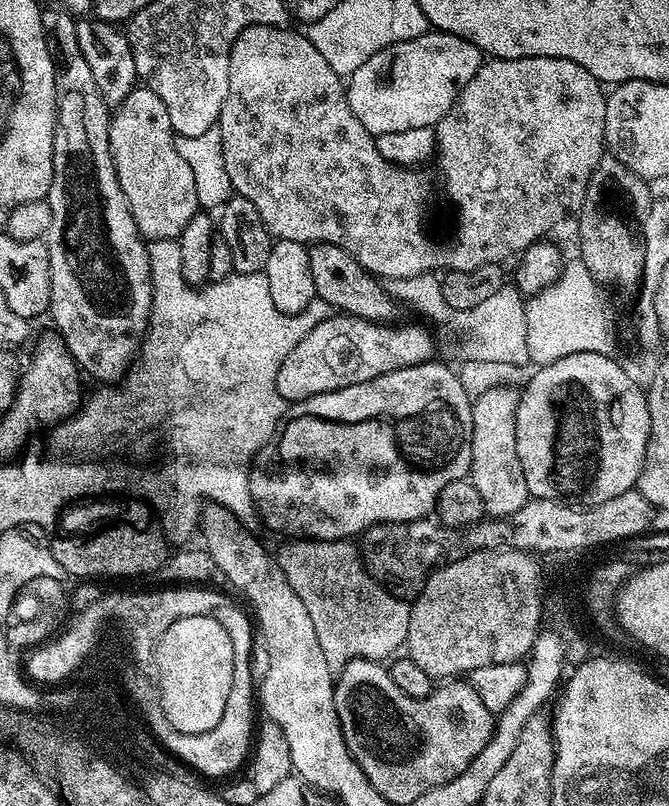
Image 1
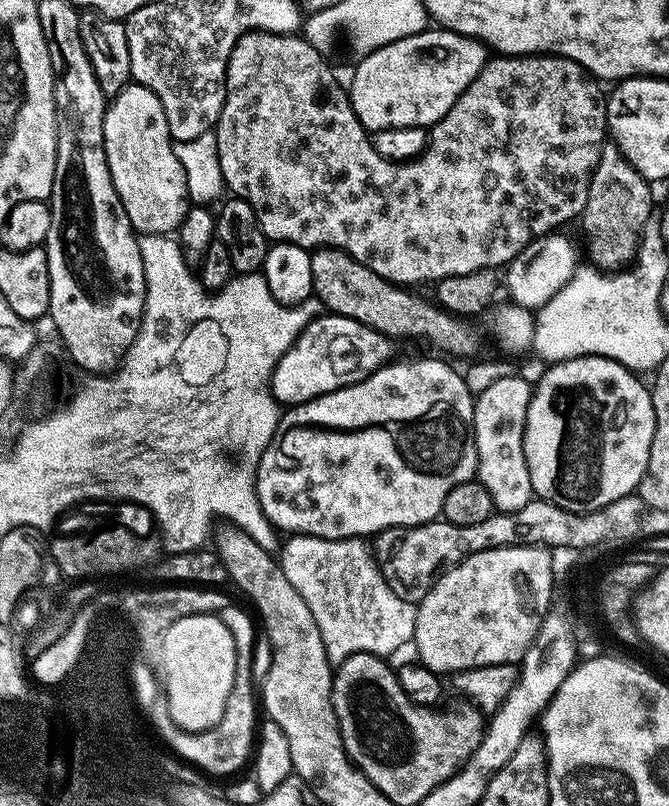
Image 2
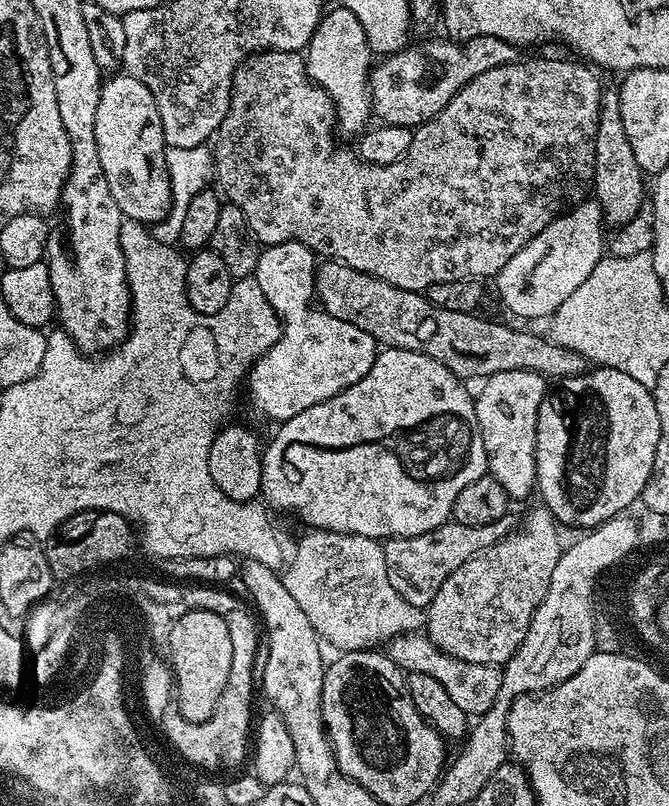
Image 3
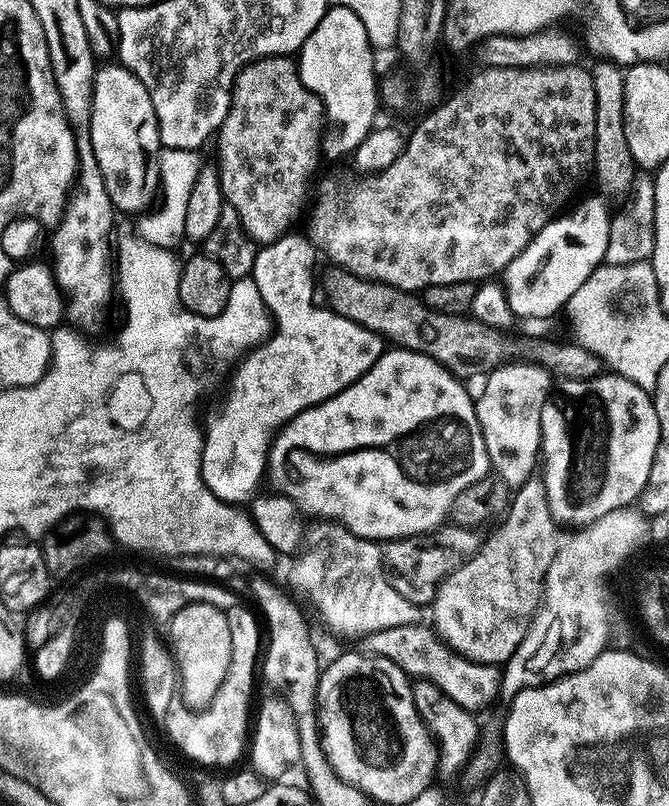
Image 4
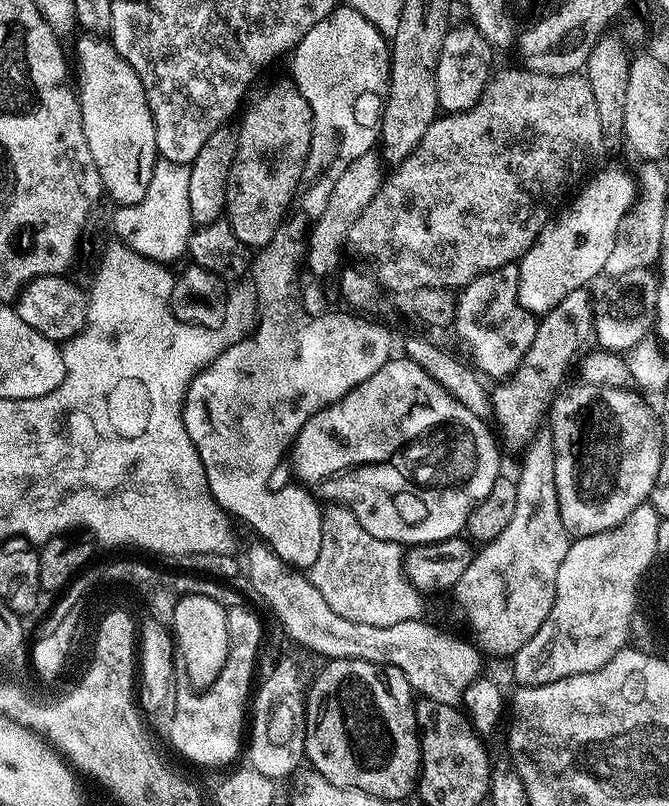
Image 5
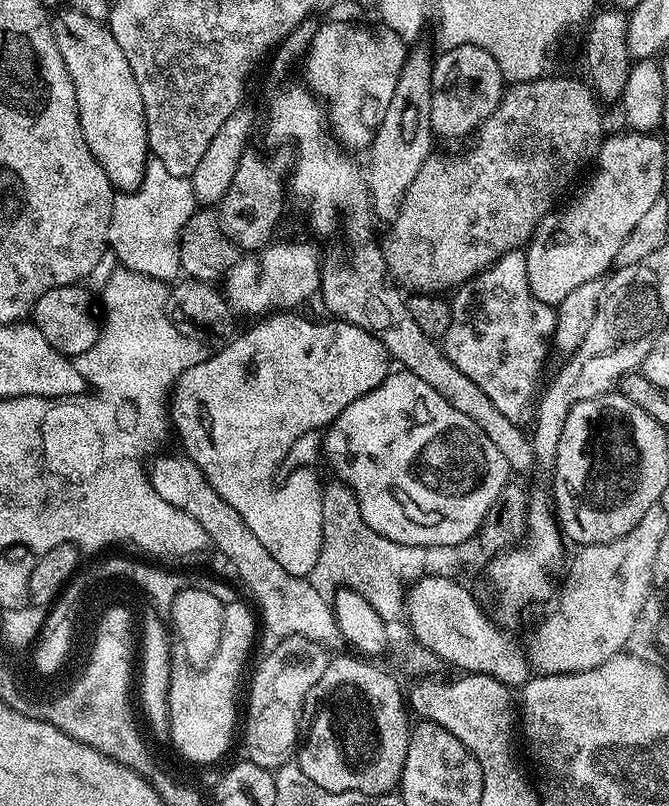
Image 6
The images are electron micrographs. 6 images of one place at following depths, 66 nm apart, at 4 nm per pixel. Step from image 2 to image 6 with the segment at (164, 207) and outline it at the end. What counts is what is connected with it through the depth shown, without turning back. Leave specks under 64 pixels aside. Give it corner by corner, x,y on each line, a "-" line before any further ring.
67,6
61,8
57,16
55,13
51,17
52,32
74,82
82,134
94,158
106,170
113,189
133,192
142,182
150,159
142,90
138,90
134,70
130,70
130,62
126,62
122,46
114,42
107,23
86,18
86,14
78,14
78,10

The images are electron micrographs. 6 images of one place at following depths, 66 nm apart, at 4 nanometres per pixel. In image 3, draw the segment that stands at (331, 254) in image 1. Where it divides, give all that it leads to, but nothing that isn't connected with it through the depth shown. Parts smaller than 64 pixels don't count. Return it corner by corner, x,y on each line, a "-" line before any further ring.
325,259
317,267
314,296
317,301
320,299
319,307
326,314
366,330
380,346
426,354
426,358
434,358
434,362
446,366
464,382
479,381
506,370
536,372
545,378
553,376
553,381
559,382
567,376
581,376
590,368
582,354
566,350
543,335
515,332
496,320
483,320
476,312
442,310
431,304
427,295
390,286
390,282
354,270
339,260

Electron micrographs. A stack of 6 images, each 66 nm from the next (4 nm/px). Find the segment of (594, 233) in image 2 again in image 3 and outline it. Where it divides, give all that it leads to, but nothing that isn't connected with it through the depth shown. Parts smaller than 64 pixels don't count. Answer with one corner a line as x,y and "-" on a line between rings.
605,87
600,94
600,113
598,114
598,134
596,135
596,141
594,142
594,174
590,181
591,191
594,195
596,204
599,205
601,214
603,216
603,223
610,226
624,225
632,218
634,218
637,212
642,208
640,203
643,198
646,198
646,184
644,188
644,180
646,180
645,173
640,171
638,162
634,162
633,151
630,150
630,144
626,138
626,130
622,127
622,112
620,110
620,94
615,87

